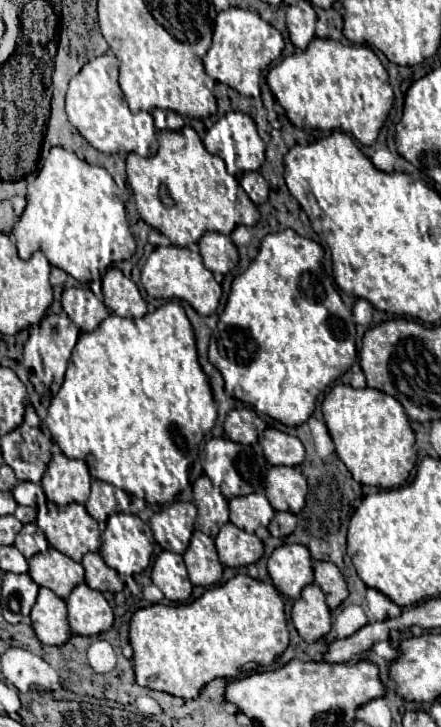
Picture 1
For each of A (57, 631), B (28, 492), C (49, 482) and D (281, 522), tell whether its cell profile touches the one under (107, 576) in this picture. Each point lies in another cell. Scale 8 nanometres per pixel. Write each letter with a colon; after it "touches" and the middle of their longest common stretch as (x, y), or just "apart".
A: apart
B: apart
C: apart
D: apart

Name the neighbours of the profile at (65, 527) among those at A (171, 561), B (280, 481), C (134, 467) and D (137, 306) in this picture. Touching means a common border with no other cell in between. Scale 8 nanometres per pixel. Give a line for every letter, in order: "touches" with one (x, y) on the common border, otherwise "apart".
A: apart
B: apart
C: apart
D: apart

